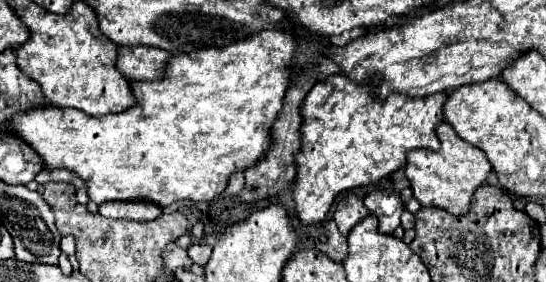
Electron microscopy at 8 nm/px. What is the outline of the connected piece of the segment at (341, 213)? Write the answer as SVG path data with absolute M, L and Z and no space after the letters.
M347 195L343 201L337 203L333 219L335 219L339 231L341 231L343 235L349 235L349 231L351 231L361 219L365 219L367 215L369 215L369 211L367 211L367 207L363 205L363 199L357 197L357 195Z

